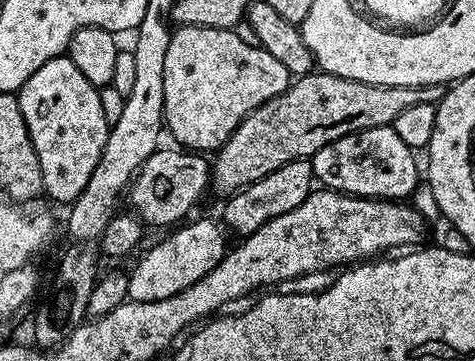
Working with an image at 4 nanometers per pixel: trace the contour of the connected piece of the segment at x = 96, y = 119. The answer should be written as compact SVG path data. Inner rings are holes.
M62 55L43 63L16 95L35 155L39 155L44 196L72 203L79 191L87 187L87 179L91 179L91 171L95 171L95 163L99 163L99 155L103 155L109 134L98 86L87 83L79 67L71 63L68 55Z

